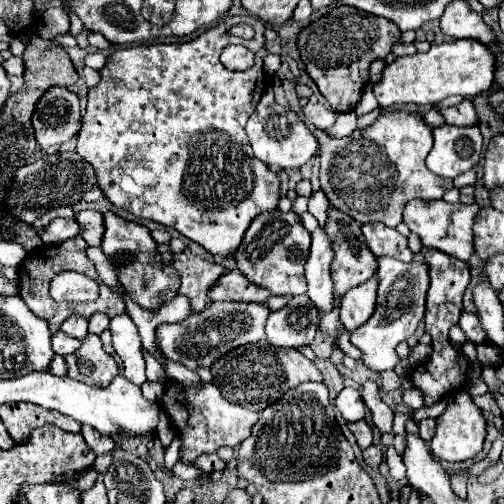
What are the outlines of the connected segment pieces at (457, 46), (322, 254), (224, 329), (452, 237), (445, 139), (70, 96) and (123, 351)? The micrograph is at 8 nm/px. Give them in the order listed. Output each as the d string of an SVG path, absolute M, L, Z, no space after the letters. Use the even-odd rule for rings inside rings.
M452 40L444 44L432 44L424 54L396 58L390 66L382 70L382 82L372 88L378 104L388 108L392 104L436 104L446 96L458 94L462 98L474 98L488 92L494 82L496 52L486 48L480 40Z
M318 226L312 232L312 248L306 262L306 280L308 280L306 294L322 312L330 312L334 308L332 278L330 278L332 262L334 262L334 252L330 238L326 236L324 226Z
M212 302L206 310L190 314L186 320L176 324L160 324L156 328L156 340L162 354L172 360L184 364L188 370L212 368L218 356L264 338L264 324L270 310L264 304L234 304L234 302Z
M410 200L404 208L404 222L408 224L410 232L418 234L422 244L428 248L436 248L448 256L454 256L458 260L468 262L470 256L474 254L474 244L472 244L472 222L474 216L478 214L480 206L472 204L466 206L462 202L446 204L444 200L434 200L434 202L424 202L424 200Z
M438 126L434 128L434 148L426 158L430 172L442 178L456 178L472 170L482 154L482 136L478 128Z
M50 88L38 102L32 124L36 140L44 150L68 142L80 132L78 96L68 88Z
M128 314L114 316L110 320L110 332L112 332L112 346L124 364L124 376L132 384L142 386L146 382L146 376L144 376L146 362L144 362L142 342L140 342L136 324Z

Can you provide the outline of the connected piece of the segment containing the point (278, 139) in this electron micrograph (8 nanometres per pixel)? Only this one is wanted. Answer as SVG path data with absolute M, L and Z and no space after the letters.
M266 92L262 96L258 108L248 118L246 134L248 134L250 146L254 150L254 156L258 160L262 160L264 164L278 166L282 170L304 166L318 150L318 142L316 142L314 134L310 132L310 128L300 120L300 116L294 110L290 110L288 106L276 104L272 98L272 92Z

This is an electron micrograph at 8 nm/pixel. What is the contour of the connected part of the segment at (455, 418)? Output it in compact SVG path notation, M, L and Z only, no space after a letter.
M458 392L454 396L454 402L446 408L442 416L436 418L436 422L438 422L436 434L430 440L430 448L436 458L446 462L462 462L462 460L474 458L482 450L484 436L486 436L486 422L480 414L480 408L472 402L468 392Z

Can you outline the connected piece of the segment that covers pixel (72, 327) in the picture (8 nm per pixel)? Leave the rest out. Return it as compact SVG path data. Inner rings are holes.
M70 316L62 324L62 332L66 332L72 338L84 340L86 334L88 334L88 320L82 318L82 316Z

